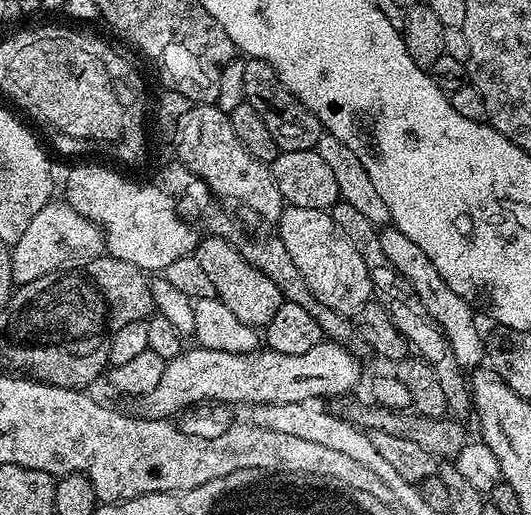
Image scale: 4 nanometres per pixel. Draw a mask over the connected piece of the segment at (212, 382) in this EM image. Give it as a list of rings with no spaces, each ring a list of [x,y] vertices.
[[[326,339],[313,347],[313,351],[305,351],[305,355],[281,355],[266,347],[253,353],[194,348],[184,348],[167,362],[161,383],[141,399],[142,416],[171,419],[174,413],[182,414],[204,403],[307,403],[319,399],[315,397],[338,398],[350,394],[347,392],[359,381],[359,361],[350,353],[352,350]]]

